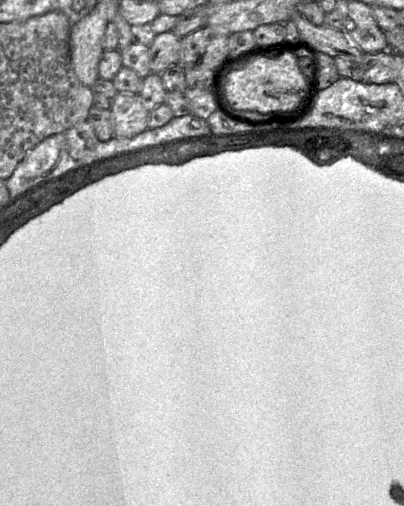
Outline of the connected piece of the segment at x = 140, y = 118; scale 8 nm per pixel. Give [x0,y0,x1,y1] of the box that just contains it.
[110,93,150,138]

